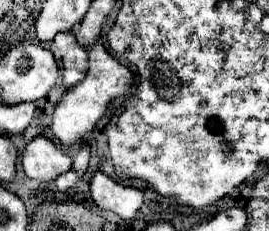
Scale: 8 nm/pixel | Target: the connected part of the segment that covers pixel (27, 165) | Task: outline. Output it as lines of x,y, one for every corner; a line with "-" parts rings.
37,135
23,151
23,171
37,181
55,181
71,167
71,157
63,153
53,141

